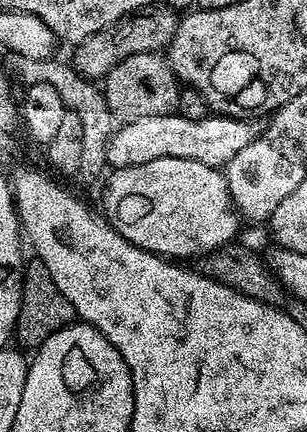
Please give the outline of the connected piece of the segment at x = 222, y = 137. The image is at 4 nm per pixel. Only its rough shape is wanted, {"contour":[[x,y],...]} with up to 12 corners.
{"contour":[[210,113],[122,122],[110,168],[183,157],[221,169],[262,120]]}

